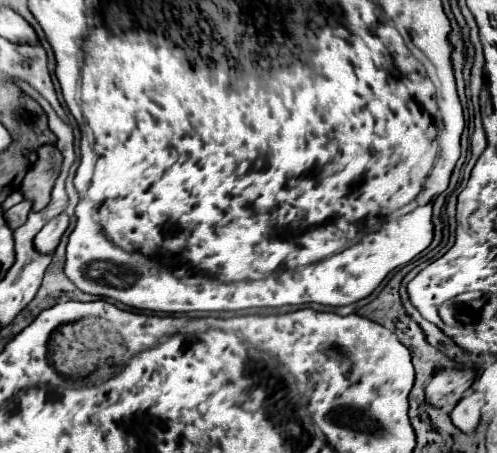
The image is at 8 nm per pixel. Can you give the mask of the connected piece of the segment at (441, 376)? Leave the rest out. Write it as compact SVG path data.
M438 368L426 386L426 402L450 412L474 382L474 370Z

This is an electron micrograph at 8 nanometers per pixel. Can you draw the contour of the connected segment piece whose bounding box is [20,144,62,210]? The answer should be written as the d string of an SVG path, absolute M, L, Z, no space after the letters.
M52 144L38 148L36 154L38 154L38 160L30 166L30 172L26 172L20 184L20 192L24 200L32 202L32 210L42 210L50 200L50 190L60 172L62 156L58 148Z

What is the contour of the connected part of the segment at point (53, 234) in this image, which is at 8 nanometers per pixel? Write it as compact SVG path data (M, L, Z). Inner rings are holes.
M66 214L56 216L54 220L50 220L36 236L34 236L34 250L42 252L42 254L52 254L54 248L58 246L62 234L68 230L70 226L70 218Z

